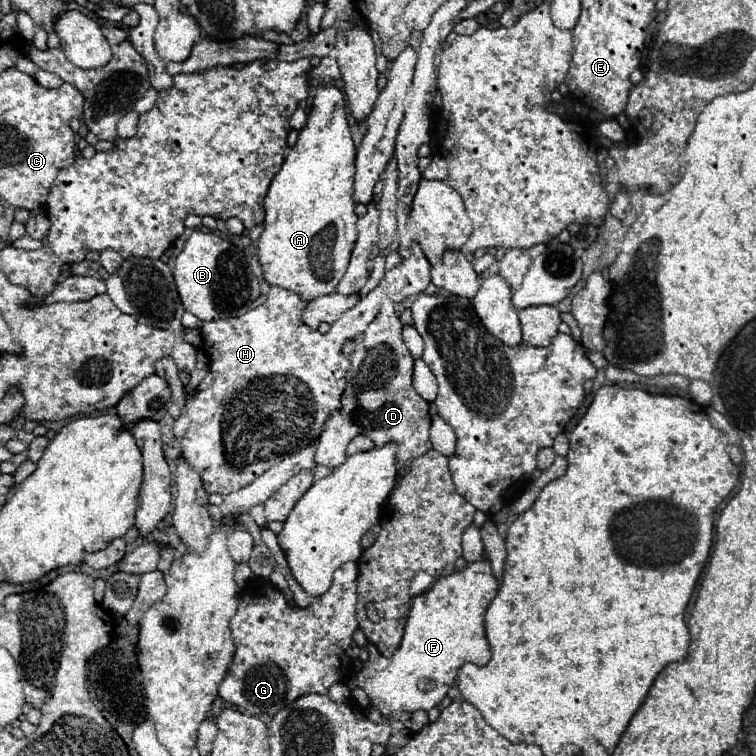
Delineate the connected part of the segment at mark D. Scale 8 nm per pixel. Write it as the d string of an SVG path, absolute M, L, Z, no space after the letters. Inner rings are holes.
M381 297L381 307L377 311L377 317L369 323L369 327L363 333L363 339L357 343L357 349L351 355L351 369L347 375L347 389L341 395L341 407L329 415L329 419L325 421L323 433L319 435L319 439L315 443L317 445L317 453L315 453L317 463L327 465L327 467L339 467L347 459L345 449L347 449L349 441L359 433L373 439L375 447L383 447L389 441L399 443L399 451L397 451L399 461L407 461L411 457L427 453L427 449L429 449L429 423L431 423L429 403L425 399L421 399L411 385L415 359L411 357L409 349L405 347L401 331L403 331L403 325L393 311L391 297Z

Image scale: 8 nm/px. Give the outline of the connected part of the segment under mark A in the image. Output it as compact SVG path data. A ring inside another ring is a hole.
M334 85L317 87L313 95L313 107L307 119L307 125L299 131L297 145L291 147L285 163L271 181L271 187L265 197L265 231L257 239L257 255L263 271L263 279L269 285L291 289L301 295L303 301L311 301L317 295L333 293L337 283L343 279L353 243L357 241L355 233L355 201L353 201L353 159L355 144L348 123L348 113L344 93Z

